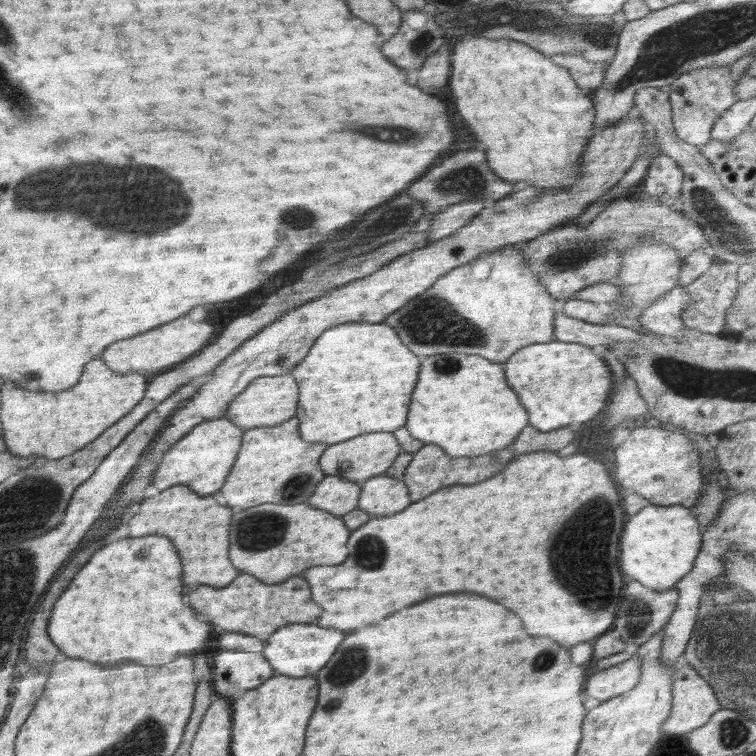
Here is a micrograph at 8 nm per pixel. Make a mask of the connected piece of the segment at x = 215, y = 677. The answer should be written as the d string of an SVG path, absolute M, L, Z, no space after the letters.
M218 650L210 657L210 677L220 697L235 699L272 677L272 665L262 652Z

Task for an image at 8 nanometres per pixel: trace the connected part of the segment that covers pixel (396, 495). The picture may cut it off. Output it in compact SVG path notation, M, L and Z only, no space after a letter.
M386 474L366 480L361 486L358 501L357 509L374 517L396 514L411 504L404 481Z

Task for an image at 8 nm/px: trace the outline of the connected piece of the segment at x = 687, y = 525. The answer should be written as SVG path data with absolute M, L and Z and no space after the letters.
M680 505L646 506L624 526L620 540L622 570L648 588L657 591L675 588L682 576L694 568L702 542L700 523L691 509Z

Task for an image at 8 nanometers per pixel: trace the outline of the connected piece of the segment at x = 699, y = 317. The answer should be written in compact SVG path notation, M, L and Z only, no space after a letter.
M727 261L713 262L706 272L703 272L694 282L684 287L690 294L690 304L682 311L682 320L686 327L719 336L726 322L726 311L732 306L734 297L738 294L739 282L736 280L737 265Z

